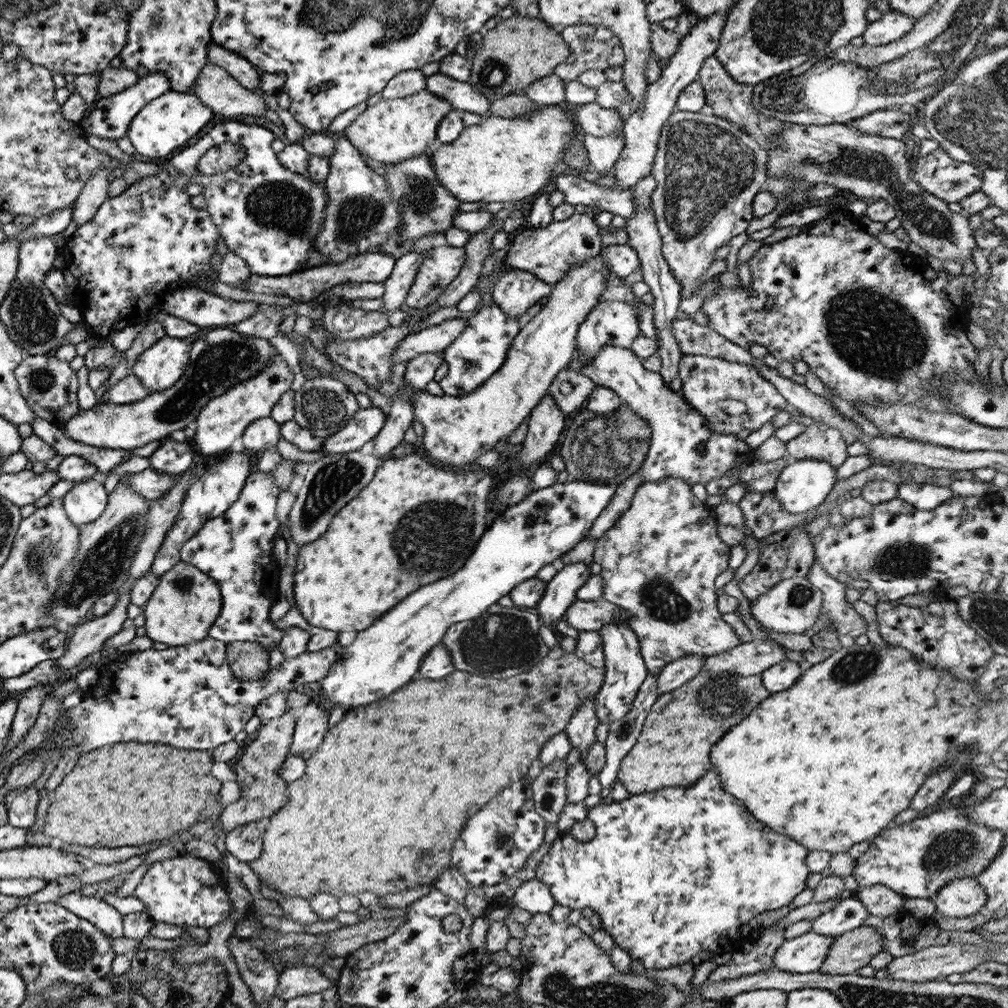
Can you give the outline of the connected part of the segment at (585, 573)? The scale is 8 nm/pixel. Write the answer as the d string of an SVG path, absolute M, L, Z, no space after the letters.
M578 561L565 564L553 578L547 582L546 592L538 602L536 610L543 620L543 626L552 630L565 618L566 611L577 599L576 592L590 578L591 562Z

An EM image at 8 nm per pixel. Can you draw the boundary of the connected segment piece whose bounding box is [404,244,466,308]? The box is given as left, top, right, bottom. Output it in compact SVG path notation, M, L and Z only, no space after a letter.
M448 244L426 250L426 254L420 269L418 269L418 273L416 273L414 284L411 284L405 298L404 305L410 308L425 308L429 304L434 303L450 286L450 283L459 276L466 260L464 247L454 247Z

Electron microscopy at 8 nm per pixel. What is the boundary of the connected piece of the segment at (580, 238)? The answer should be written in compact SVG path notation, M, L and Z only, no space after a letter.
M586 207L586 213L578 215L575 213L565 221L552 221L544 228L528 227L514 236L508 244L508 251L504 257L504 263L508 269L518 269L534 274L536 278L546 283L558 283L566 277L568 269L599 254L603 247L600 226L595 222L595 215L600 209L598 207Z

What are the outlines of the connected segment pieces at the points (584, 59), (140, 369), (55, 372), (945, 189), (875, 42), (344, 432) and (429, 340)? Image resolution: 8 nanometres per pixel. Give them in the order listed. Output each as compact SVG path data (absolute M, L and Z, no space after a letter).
M574 25L559 28L559 31L569 46L570 54L554 69L553 73L565 82L577 80L583 72L590 69L606 71L611 66L622 66L625 63L626 55L621 40L605 26Z
M164 335L139 355L131 371L150 391L168 390L174 386L189 363L192 339Z
M54 353L24 355L22 362L15 368L15 377L21 395L26 399L36 416L62 426L69 418L80 414L76 392L78 377L69 362L59 360Z
M947 147L937 149L928 154L926 158L916 159L916 168L912 179L916 181L928 194L932 194L948 205L952 203L960 203L964 198L979 192L984 181L984 174L980 168L961 161L953 160L947 154Z
M890 10L878 20L869 22L863 32L864 44L875 47L898 40L912 30L915 22L913 16Z
M377 407L359 409L337 433L324 438L321 452L329 455L360 450L380 432L387 416Z
M453 318L407 335L396 347L392 358L393 363L409 361L425 352L442 353L455 338L458 338L468 321L469 319Z

